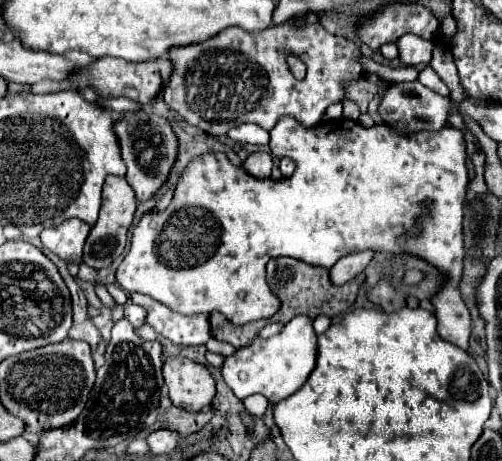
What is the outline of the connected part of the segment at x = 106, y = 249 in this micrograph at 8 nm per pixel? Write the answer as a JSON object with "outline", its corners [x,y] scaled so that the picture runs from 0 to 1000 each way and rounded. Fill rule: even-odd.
{"outline":[[[213,384],[209,401],[205,401],[205,440],[201,440],[197,475],[185,488],[185,497],[173,514],[173,527],[169,527],[165,566],[177,579],[185,579],[185,584],[217,579],[225,570],[225,562],[245,549],[249,527],[253,527],[253,497],[265,479],[269,449],[273,449],[273,427],[269,427],[269,414],[261,410],[261,401],[249,393],[249,384]]]}

